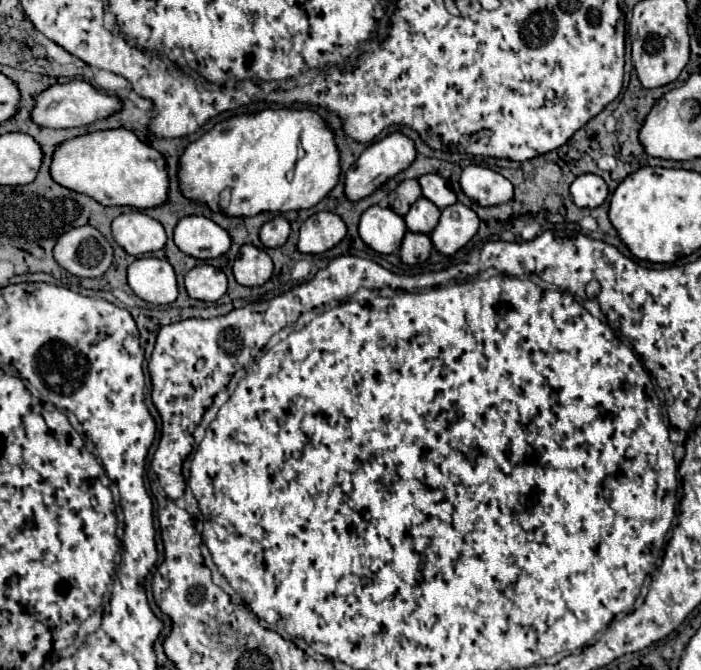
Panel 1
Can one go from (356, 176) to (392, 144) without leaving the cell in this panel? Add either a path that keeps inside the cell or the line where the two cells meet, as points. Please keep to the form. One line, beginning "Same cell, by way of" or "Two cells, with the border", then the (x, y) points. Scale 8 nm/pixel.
Same cell, by way of (377, 151)

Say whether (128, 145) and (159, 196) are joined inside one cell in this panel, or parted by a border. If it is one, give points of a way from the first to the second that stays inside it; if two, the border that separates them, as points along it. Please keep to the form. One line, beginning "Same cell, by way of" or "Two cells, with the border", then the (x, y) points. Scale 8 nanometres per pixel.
Same cell, by way of (143, 172)

